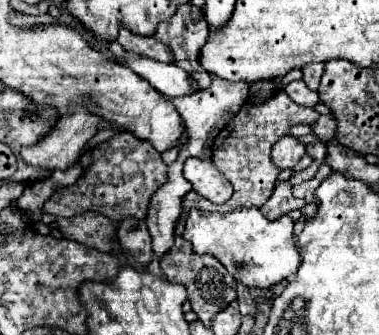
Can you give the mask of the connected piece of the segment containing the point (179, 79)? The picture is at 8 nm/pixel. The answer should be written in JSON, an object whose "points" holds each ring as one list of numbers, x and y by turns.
{"points":[[125,50,125,56,123,56,123,60,119,60,119,64,131,68,135,74,139,74,143,80,147,80,165,98,175,98,175,96,197,92,195,80,175,64,157,62,153,58,141,56,133,50]]}

